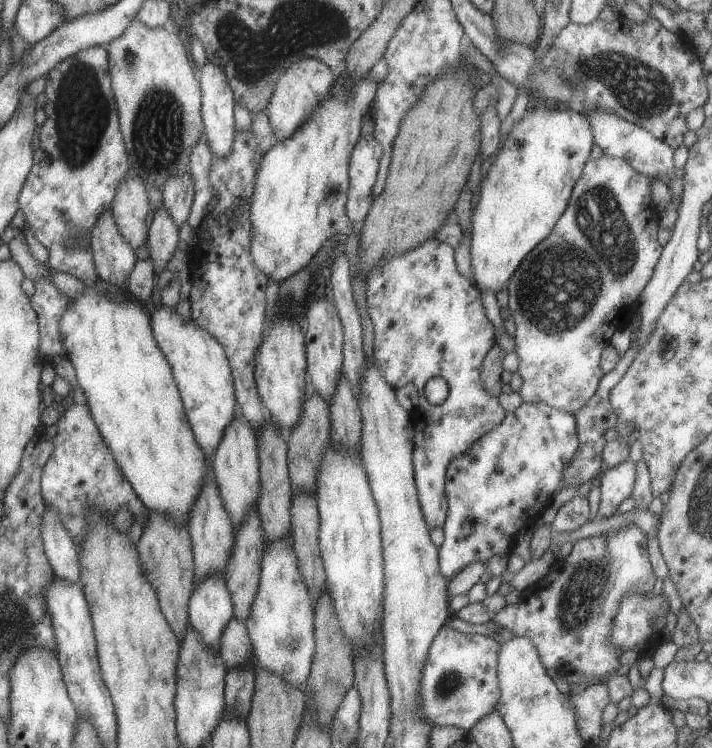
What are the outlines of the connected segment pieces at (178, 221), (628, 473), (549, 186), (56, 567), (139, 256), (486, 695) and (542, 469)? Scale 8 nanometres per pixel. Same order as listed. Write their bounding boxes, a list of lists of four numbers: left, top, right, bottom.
[[160,172,194,228],[596,459,635,519],[470,104,594,294],[41,506,80,584],[125,244,154,304],[420,622,500,731],[438,402,578,579]]

